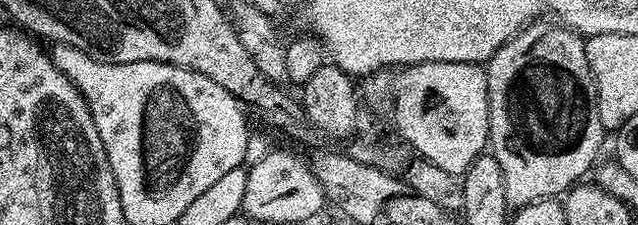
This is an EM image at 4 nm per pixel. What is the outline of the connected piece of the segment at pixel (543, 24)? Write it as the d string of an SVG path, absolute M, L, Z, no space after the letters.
M537 20L519 30L512 39L486 63L486 73L488 76L488 103L490 104L490 128L488 129L488 140L490 143L490 153L498 160L498 168L502 168L502 180L506 188L506 200L509 207L519 208L537 202L542 198L556 198L572 189L581 181L580 178L588 169L593 169L592 161L596 158L596 153L600 150L600 145L604 142L606 131L602 120L598 120L598 100L596 99L596 85L590 72L590 64L586 60L586 48L584 38L577 34L575 30L569 30L566 26L561 26L552 20Z

